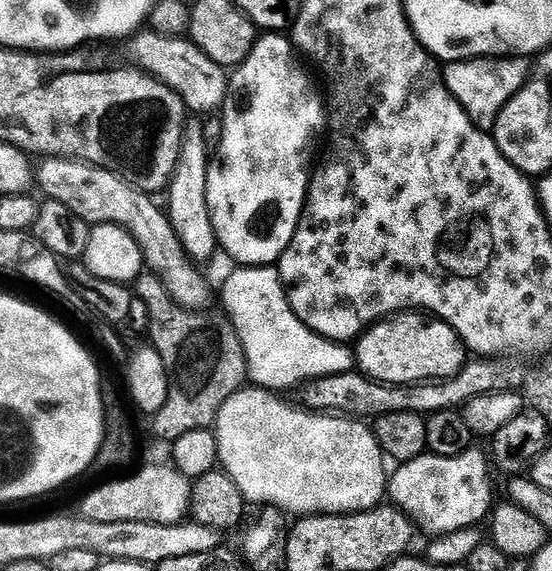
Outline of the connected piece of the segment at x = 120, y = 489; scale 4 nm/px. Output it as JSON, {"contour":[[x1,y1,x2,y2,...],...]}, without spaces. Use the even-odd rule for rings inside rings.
{"contour":[[148,465,145,469,138,470,133,477,128,476,97,484,96,490,84,497,83,516,98,523,141,521,159,525,178,525,189,516,188,504,192,494,192,481,179,473,175,465]]}

